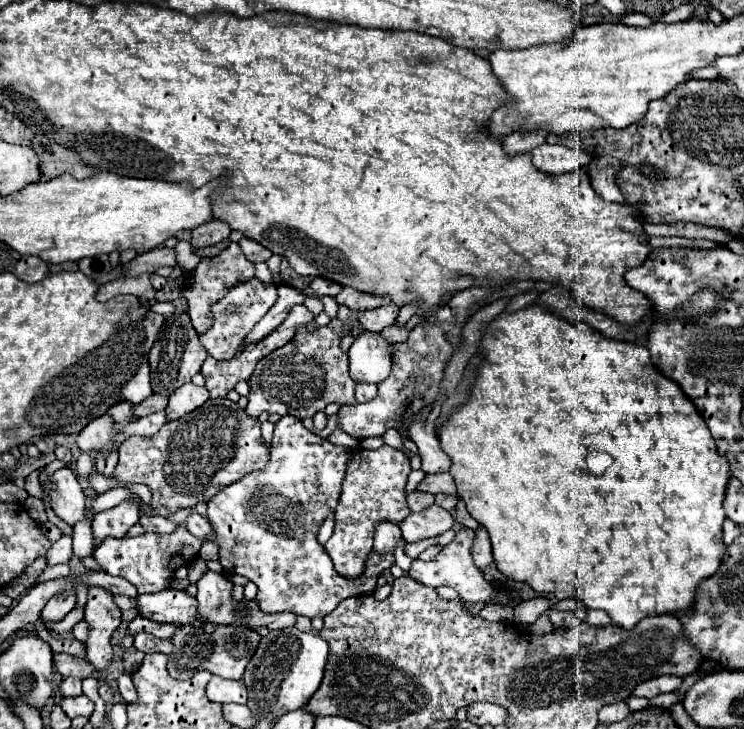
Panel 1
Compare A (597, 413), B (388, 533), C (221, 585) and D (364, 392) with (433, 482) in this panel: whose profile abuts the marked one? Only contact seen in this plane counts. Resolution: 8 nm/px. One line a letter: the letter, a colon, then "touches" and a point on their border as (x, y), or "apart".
A: touches (454, 482)
B: apart
C: apart
D: apart

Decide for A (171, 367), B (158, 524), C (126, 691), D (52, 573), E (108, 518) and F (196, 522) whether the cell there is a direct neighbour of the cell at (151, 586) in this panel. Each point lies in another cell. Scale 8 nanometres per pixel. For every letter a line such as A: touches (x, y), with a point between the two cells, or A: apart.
A: apart
B: touches (165, 533)
C: apart
D: apart
E: touches (110, 537)
F: touches (192, 534)

